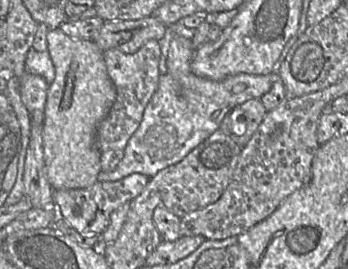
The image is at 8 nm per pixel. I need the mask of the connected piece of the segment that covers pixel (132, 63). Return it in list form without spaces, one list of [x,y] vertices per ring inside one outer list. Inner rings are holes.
[[[150,40],[135,53],[117,49],[103,51],[107,72],[116,88],[116,99],[96,129],[96,145],[100,151],[101,172],[115,169],[124,155],[125,146],[141,123],[144,110],[159,85],[160,43]]]

